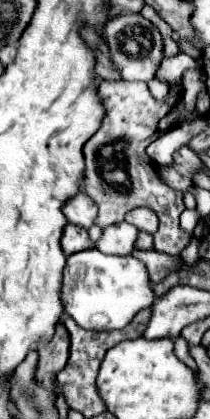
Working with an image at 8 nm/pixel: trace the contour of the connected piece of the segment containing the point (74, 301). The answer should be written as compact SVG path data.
M89 248L67 256L59 298L63 312L69 314L81 328L99 332L125 328L139 310L153 304L155 294L149 286L149 274L141 260L133 256L101 254L97 248Z

